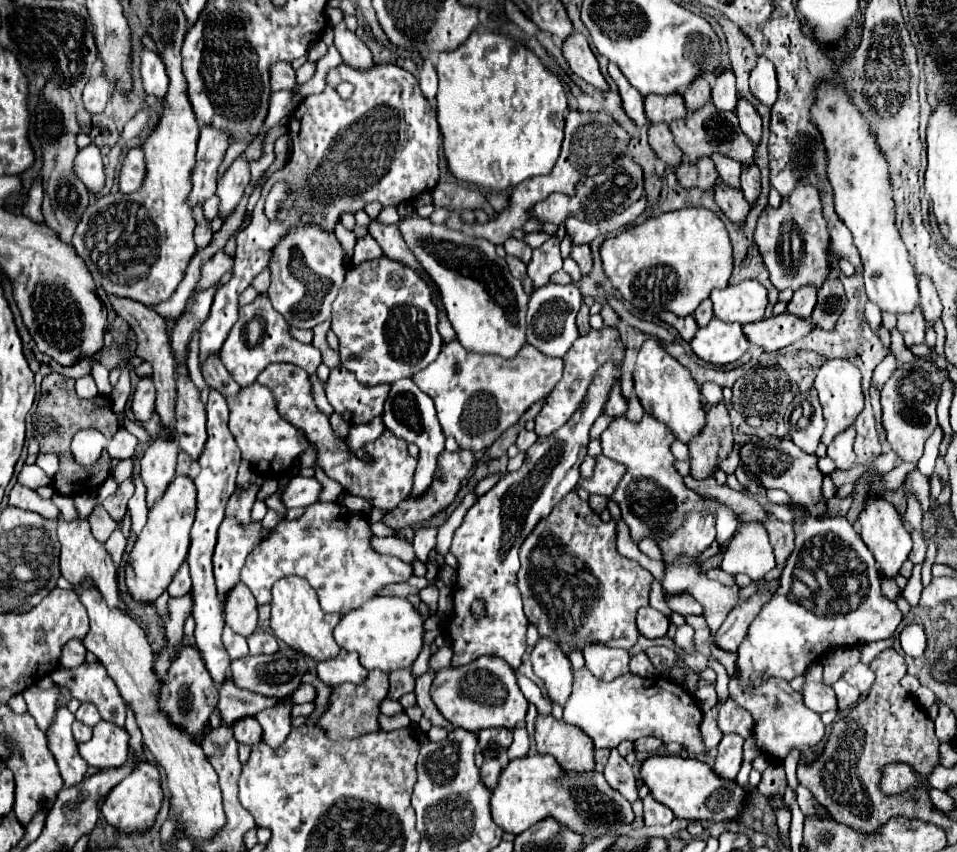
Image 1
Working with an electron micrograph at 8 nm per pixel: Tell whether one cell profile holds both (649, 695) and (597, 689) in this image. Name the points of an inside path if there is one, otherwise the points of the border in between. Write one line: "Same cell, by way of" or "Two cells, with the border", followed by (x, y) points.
Same cell, by way of (616, 705)

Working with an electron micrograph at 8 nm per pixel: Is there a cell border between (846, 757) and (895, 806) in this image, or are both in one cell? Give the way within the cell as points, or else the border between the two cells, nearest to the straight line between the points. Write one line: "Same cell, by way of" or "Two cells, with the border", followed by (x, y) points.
Same cell, by way of (871, 789), (880, 807)

